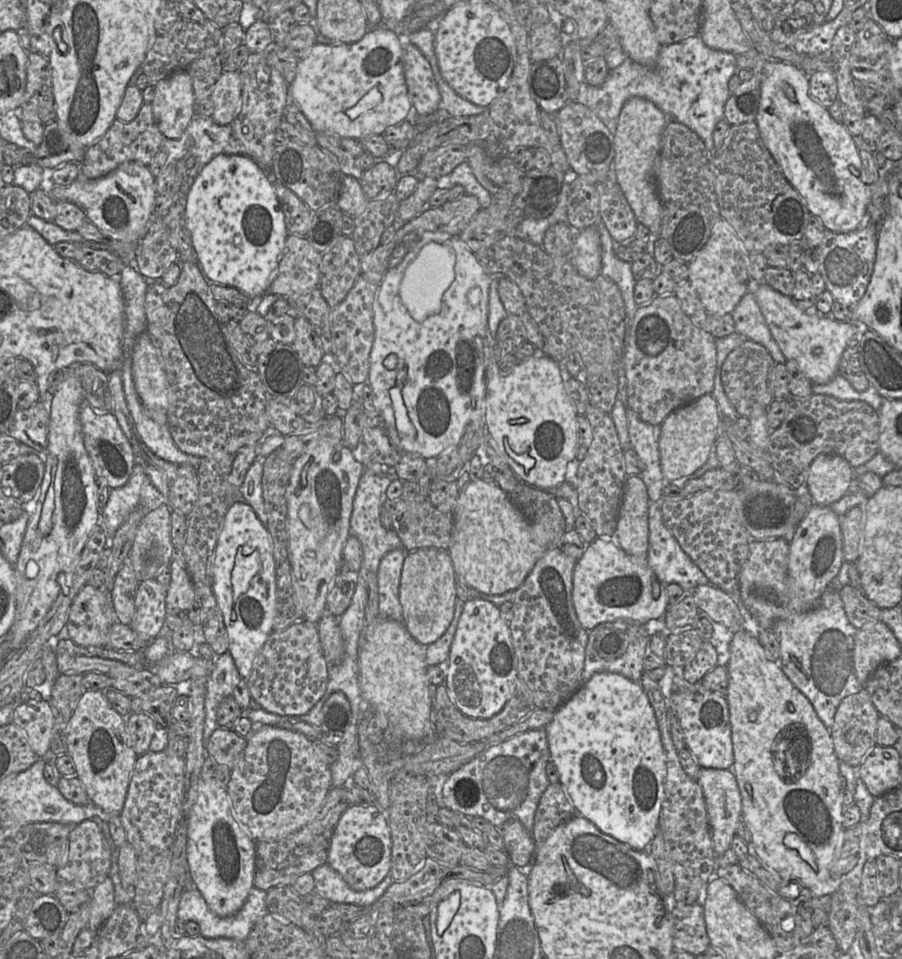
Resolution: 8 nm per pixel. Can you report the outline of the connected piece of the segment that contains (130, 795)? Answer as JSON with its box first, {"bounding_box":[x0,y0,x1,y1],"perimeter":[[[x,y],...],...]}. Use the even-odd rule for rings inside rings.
{"bounding_box":[120,749,185,856],"perimeter":[[[171,749],[148,751],[137,758],[120,813],[127,842],[132,845],[137,856],[151,849],[168,850],[174,843],[177,825],[183,818],[185,768],[185,755],[181,756]]]}

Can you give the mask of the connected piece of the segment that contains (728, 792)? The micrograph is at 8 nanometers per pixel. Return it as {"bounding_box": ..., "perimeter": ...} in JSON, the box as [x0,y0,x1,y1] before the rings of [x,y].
{"bounding_box":[697,767,742,856],"perimeter":[[[701,767],[697,781],[706,803],[713,849],[721,856],[731,847],[742,814],[737,779],[728,769]]]}

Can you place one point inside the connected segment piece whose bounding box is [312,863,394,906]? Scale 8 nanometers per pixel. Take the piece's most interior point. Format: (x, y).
(329, 884)

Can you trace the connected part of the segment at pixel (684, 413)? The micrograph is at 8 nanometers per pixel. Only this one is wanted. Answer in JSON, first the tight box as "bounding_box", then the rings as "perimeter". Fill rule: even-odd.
{"bounding_box":[659,394,721,481],"perimeter":[[[705,394],[670,413],[661,424],[659,440],[663,476],[677,481],[693,474],[707,461],[720,433],[721,414],[712,394]]]}

